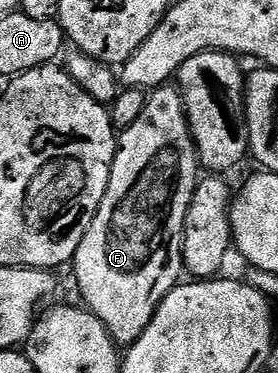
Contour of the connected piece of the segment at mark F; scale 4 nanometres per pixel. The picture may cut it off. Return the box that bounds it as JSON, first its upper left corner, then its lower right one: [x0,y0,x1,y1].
[70,86,198,346]

